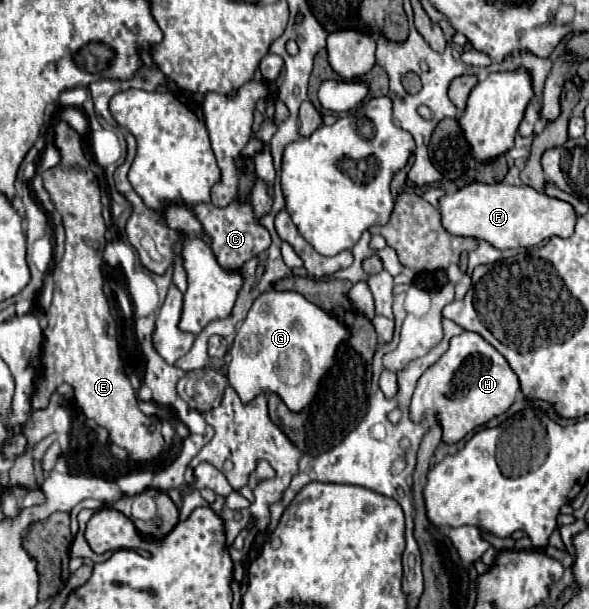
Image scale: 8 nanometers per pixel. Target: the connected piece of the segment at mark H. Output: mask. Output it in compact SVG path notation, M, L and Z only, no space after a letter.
M462 331L450 339L448 351L420 377L412 397L410 417L420 421L426 413L434 413L444 429L442 439L446 443L456 443L474 427L504 413L514 403L518 389L518 377L508 361L478 333Z

